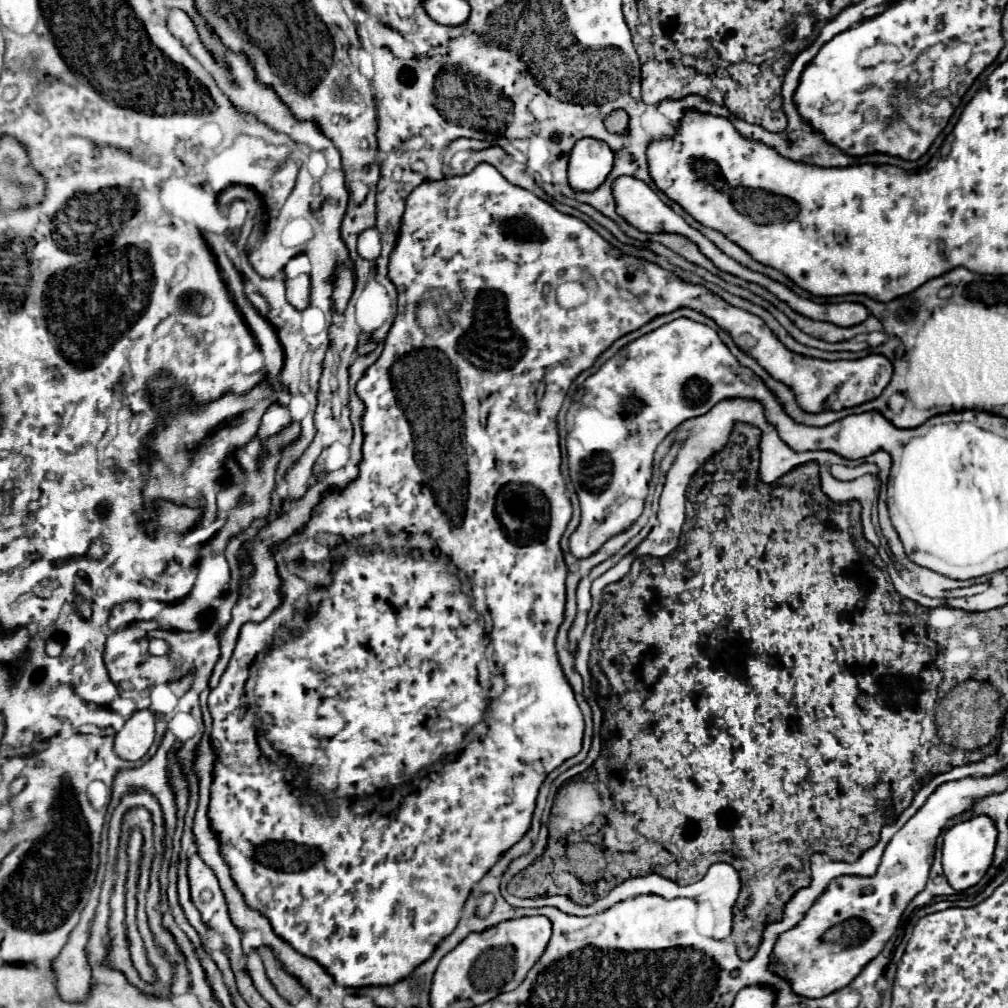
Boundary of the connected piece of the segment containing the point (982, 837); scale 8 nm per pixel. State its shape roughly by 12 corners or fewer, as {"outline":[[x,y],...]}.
{"outline":[[976,816],[944,832],[942,868],[962,892],[994,858],[996,826]]}

